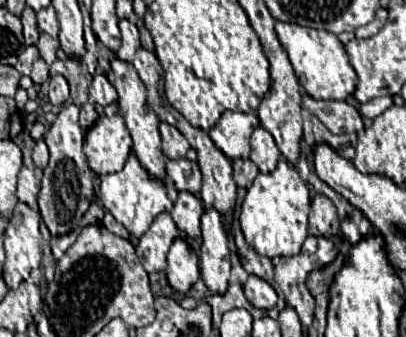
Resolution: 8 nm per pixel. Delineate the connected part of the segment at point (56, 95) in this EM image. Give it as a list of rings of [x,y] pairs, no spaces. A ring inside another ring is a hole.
[[[61,74],[51,76],[51,80],[49,80],[49,100],[51,100],[51,104],[63,104],[63,102],[67,102],[67,98],[69,98],[67,80]]]

